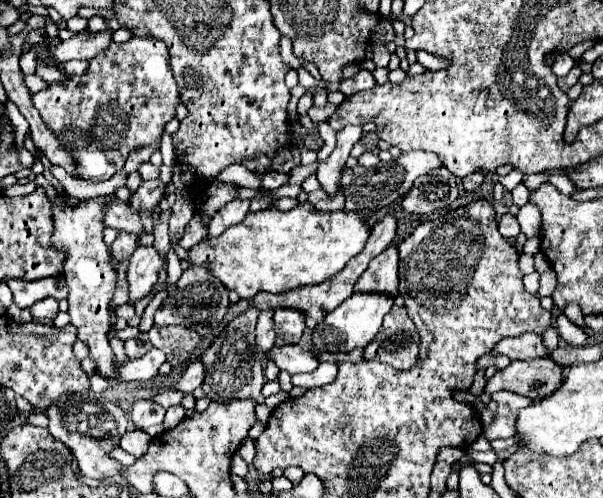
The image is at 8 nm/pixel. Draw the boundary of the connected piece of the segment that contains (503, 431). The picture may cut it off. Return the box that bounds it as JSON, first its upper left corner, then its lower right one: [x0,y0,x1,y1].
[484,392,538,440]

